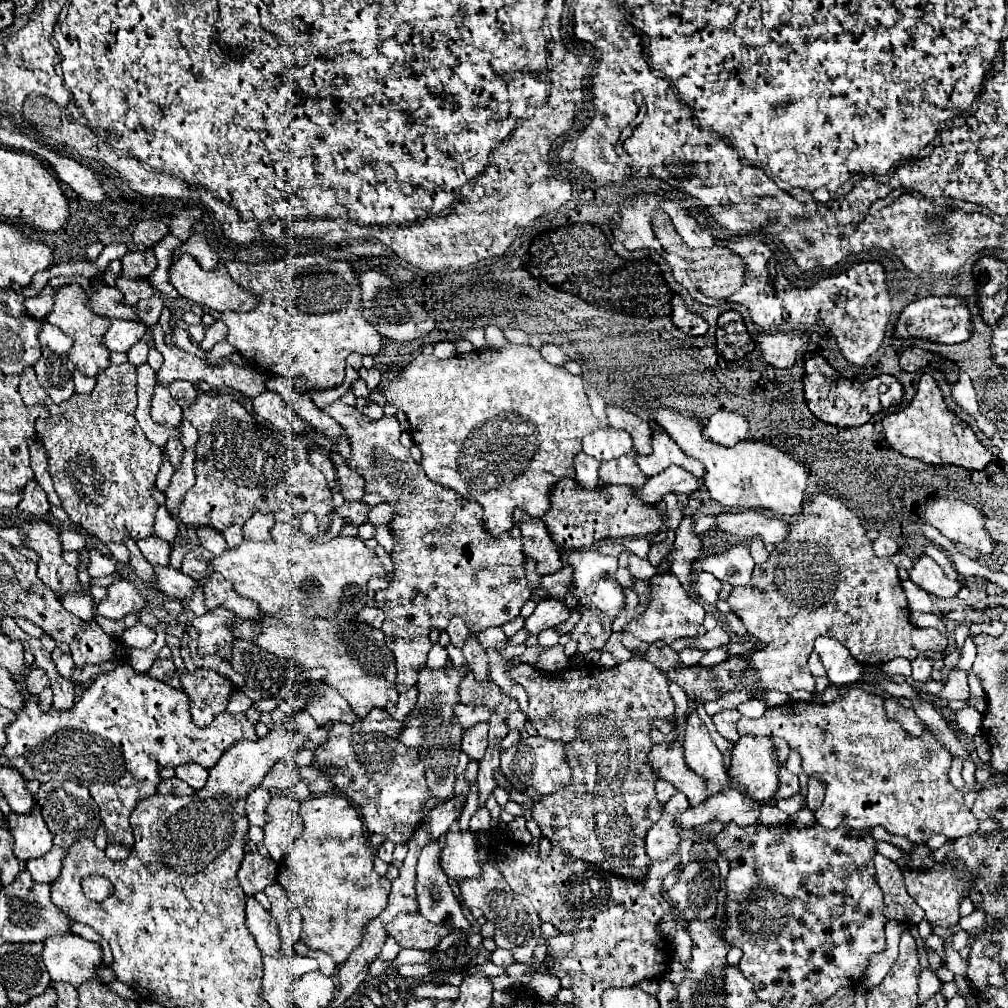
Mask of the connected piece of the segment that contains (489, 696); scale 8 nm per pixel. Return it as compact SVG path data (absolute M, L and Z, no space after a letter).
M466 673L458 687L460 703L470 703L470 705L486 705L500 717L508 719L512 711L518 709L518 701L514 697L508 697L506 693L500 691L500 687L494 681L476 681L474 673Z

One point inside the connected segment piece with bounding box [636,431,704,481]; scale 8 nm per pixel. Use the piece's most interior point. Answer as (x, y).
(665, 452)

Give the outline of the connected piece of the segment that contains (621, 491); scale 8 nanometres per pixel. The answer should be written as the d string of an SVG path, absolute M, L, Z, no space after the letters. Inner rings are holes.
M562 479L550 495L552 507L542 517L554 543L560 549L576 551L590 547L594 541L620 539L620 537L648 537L664 527L666 517L654 505L646 505L634 497L634 491L626 485L604 485L598 489L582 489L574 479Z

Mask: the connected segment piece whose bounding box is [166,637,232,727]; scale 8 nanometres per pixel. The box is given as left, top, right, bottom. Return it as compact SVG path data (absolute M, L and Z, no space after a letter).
M166 637L166 645L172 651L172 661L180 675L182 691L190 697L192 721L198 727L208 727L214 717L226 709L232 695L232 683L210 669L196 669L194 673L188 673L180 657L180 639Z

